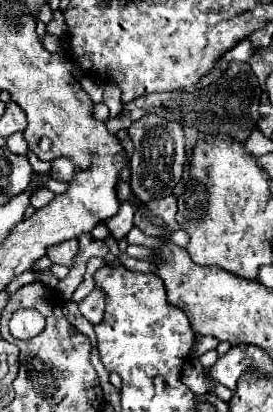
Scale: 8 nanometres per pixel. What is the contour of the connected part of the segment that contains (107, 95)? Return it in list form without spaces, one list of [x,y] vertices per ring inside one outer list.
[[[111,83],[105,85],[105,91],[103,91],[103,103],[109,107],[109,117],[121,115],[123,101],[121,101],[121,91],[119,91],[117,85],[111,85]]]

